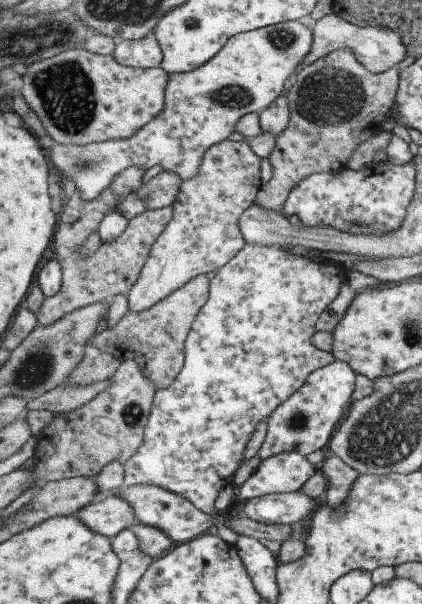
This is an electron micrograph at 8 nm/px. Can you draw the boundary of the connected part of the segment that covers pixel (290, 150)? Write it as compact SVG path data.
M347 48L335 50L332 54L316 60L297 72L287 82L285 92L288 107L291 111L290 123L276 142L276 149L271 153L269 162L273 175L268 183L263 185L256 203L266 209L281 213L292 190L315 173L339 173L349 170L349 162L353 162L353 154L369 142L369 138L377 138L381 130L385 130L385 122L389 122L390 106L396 98L399 88L399 73L396 67L384 73L373 73L365 70L364 65Z

